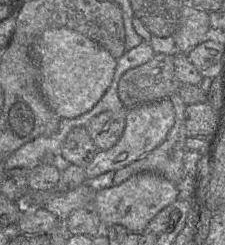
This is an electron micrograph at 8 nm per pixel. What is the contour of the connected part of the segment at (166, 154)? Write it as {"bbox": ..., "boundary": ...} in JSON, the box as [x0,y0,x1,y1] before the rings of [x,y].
{"bbox":[113,93,187,185],"boundary":[[[178,93],[170,98],[175,110],[175,121],[165,140],[140,159],[117,170],[113,184],[119,185],[131,176],[141,172],[155,173],[177,185],[186,176],[183,157],[187,131],[185,126],[186,104]]]}

